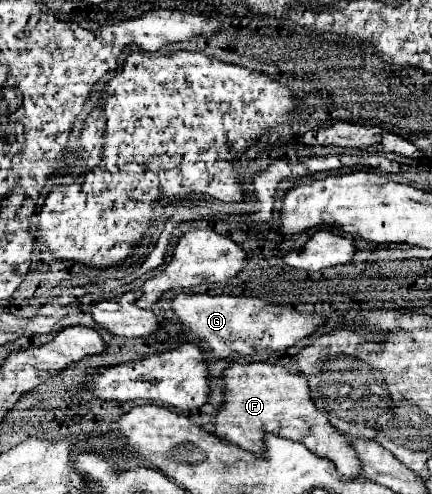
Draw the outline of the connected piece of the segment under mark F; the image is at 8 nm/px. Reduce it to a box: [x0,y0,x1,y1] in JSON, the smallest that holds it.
[213,361,361,477]

